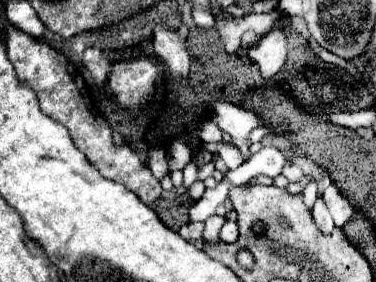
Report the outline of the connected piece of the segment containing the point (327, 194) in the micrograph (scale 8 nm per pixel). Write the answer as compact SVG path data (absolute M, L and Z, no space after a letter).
M331 184L329 188L325 189L323 198L325 198L325 202L327 202L327 208L329 208L329 212L331 212L331 218L333 218L335 226L339 226L339 228L345 226L345 224L359 212L359 208L353 206L353 204L339 192L339 188L337 188L335 184Z

